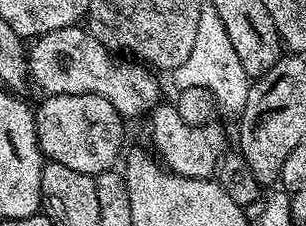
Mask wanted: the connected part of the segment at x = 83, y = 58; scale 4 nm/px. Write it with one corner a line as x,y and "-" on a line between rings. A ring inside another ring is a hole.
86,27
62,28
44,36
34,37
27,52
27,71
40,93
101,94
109,98
124,117
146,117
160,103
159,80
154,71
142,62
131,58
117,58
116,53
93,38

